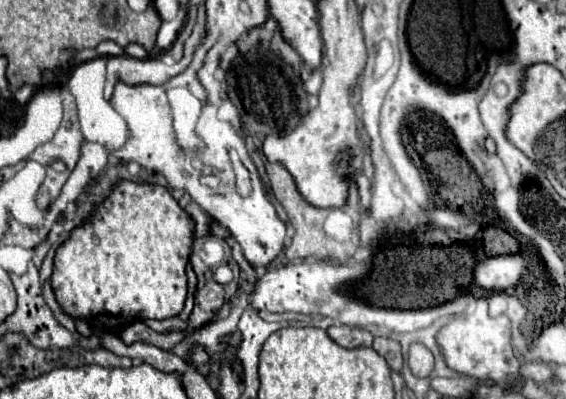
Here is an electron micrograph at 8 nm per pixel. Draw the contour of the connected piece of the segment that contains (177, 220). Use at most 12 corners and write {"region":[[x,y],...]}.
{"region":[[119,180],[55,252],[73,318],[171,318],[195,222]]}

